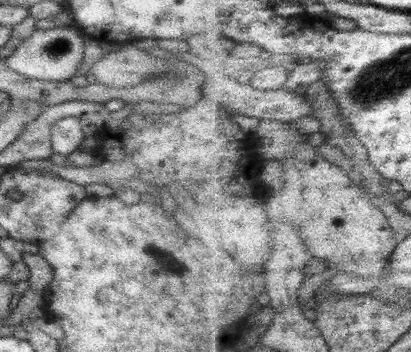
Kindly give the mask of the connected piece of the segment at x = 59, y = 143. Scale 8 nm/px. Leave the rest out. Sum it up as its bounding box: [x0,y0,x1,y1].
[48,117,83,156]

